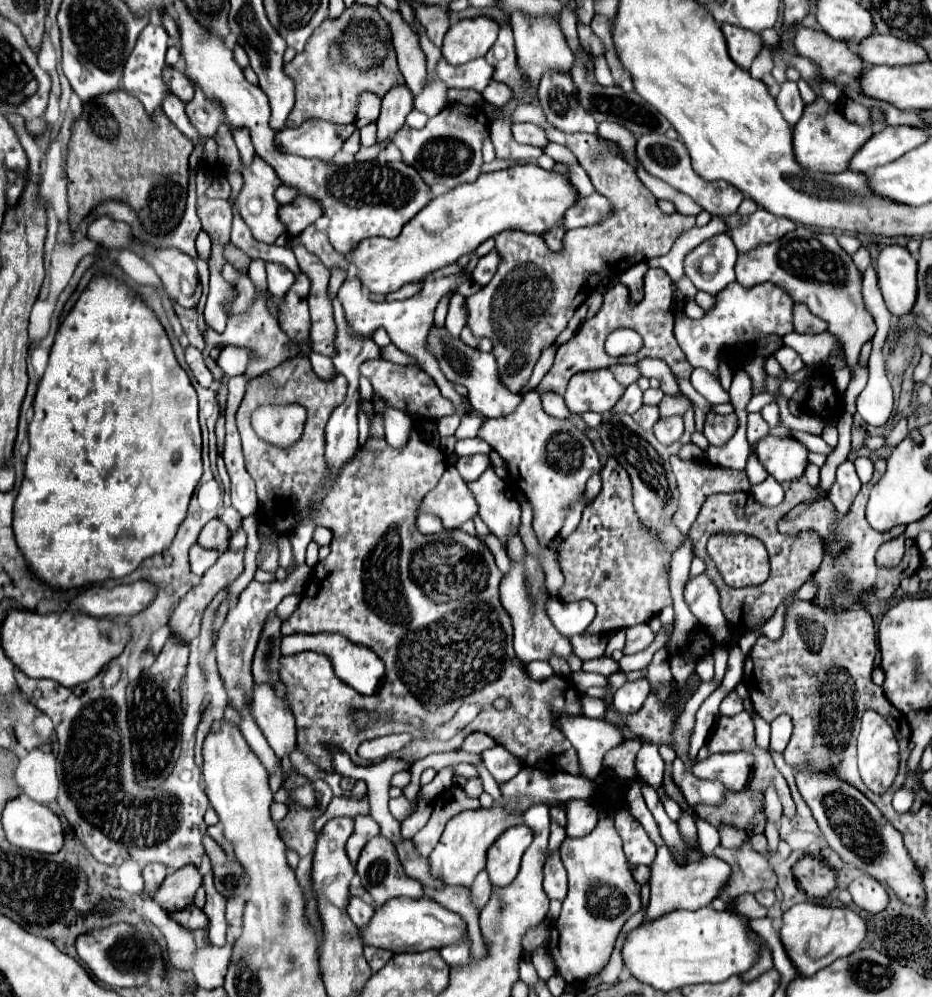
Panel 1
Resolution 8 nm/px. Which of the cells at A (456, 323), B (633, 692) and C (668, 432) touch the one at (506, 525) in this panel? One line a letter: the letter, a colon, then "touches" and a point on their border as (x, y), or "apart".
A: apart
B: apart
C: apart

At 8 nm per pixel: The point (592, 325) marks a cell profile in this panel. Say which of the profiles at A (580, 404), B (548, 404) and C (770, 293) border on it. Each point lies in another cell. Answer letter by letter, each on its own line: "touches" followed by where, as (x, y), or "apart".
A: touches (579, 372)
B: touches (552, 390)
C: touches (678, 343)

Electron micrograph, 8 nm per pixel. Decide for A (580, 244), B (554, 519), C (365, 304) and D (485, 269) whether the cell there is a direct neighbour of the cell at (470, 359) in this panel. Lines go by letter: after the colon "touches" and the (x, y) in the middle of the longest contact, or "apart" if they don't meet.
A: touches (499, 378)
B: touches (508, 413)
C: touches (436, 359)
D: apart

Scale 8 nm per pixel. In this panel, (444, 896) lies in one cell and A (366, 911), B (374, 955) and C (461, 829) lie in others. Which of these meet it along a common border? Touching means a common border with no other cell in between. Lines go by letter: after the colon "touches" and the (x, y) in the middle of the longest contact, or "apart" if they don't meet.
A: apart
B: apart
C: touches (457, 886)

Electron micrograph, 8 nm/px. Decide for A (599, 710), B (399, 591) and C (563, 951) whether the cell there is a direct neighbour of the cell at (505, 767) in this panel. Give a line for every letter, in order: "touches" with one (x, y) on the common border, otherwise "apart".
A: apart
B: touches (511, 754)
C: apart

